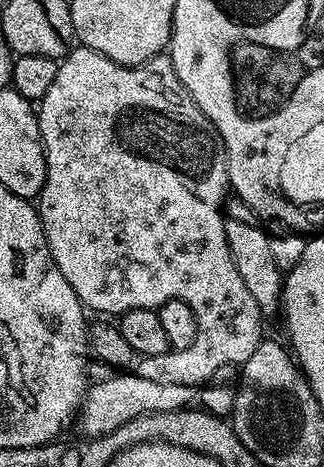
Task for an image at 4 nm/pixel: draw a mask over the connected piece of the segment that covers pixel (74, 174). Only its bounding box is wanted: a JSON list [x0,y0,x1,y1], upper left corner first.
[35,47,263,438]

